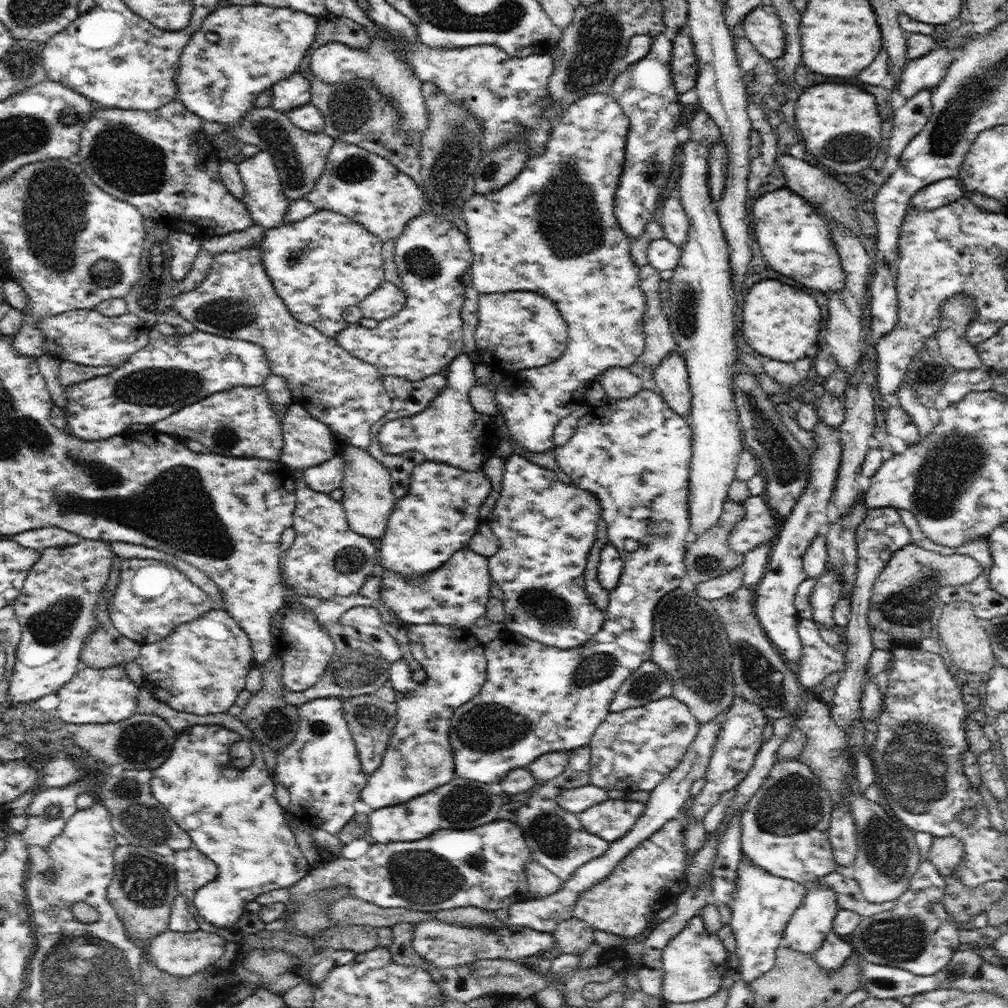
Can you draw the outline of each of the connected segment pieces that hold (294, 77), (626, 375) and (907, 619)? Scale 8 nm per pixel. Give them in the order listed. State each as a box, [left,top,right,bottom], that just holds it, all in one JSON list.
[[270,72,311,113],[596,365,642,400],[868,543,983,645]]

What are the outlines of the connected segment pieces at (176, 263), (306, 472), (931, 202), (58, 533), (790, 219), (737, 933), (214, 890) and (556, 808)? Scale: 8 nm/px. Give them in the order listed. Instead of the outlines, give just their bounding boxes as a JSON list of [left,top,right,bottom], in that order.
[[168,231,201,282],[303,454,344,494],[910,178,965,210],[10,526,83,550],[751,186,846,294],[726,858,808,983],[150,724,312,929],[514,746,610,882]]

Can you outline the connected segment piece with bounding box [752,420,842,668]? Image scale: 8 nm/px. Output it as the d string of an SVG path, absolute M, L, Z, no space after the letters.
M819 420L814 431L817 436L817 448L813 450L813 454L810 454L811 467L807 487L796 501L792 512L781 520L781 527L774 538L766 572L762 581L755 586L752 601L757 620L770 637L772 644L795 668L799 666L803 647L797 631L800 616L794 604L799 584L807 579L806 571L803 569L803 556L816 538L821 525L829 523L833 518L830 513L830 500L838 479L842 454L837 428L832 428L823 420Z

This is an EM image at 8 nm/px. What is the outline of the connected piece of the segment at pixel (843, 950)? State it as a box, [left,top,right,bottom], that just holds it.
[812,930,853,971]

